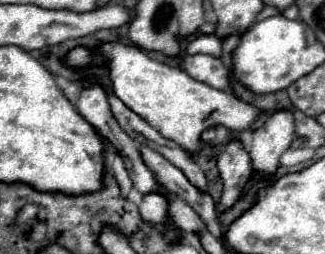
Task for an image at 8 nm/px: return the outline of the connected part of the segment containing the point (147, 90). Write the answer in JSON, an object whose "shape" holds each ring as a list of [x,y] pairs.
{"shape":[[[106,43],[96,49],[96,53],[90,53],[84,47],[76,47],[68,53],[66,63],[72,67],[82,67],[88,63],[106,63],[110,67],[114,95],[118,95],[134,113],[148,121],[162,137],[178,143],[190,155],[198,153],[204,147],[202,133],[206,129],[222,125],[234,135],[234,139],[238,139],[244,131],[252,129],[252,125],[260,117],[260,111],[254,105],[244,103],[234,93],[214,89],[206,83],[188,77],[178,67],[158,63],[136,45]]]}

